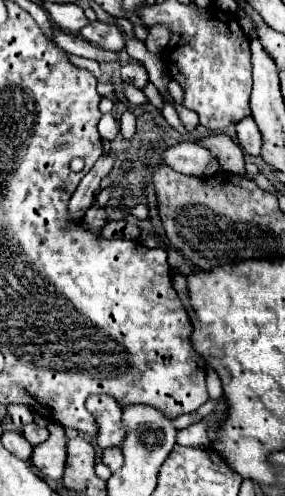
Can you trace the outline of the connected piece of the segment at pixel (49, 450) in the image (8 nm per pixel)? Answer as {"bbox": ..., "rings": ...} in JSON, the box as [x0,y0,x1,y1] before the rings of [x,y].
{"bbox":[31,424,67,480],"rings":[[[49,424],[49,438],[41,444],[35,446],[31,462],[33,466],[47,478],[51,480],[61,480],[63,478],[63,468],[67,460],[67,438],[65,430],[57,424]]]}

